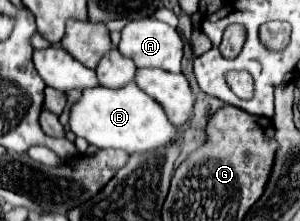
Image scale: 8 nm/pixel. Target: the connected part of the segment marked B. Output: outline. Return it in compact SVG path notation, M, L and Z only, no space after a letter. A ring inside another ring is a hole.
M135 82L123 88L87 88L69 110L69 128L97 148L121 148L129 154L149 152L177 138L177 128L167 120L163 108L151 100Z

